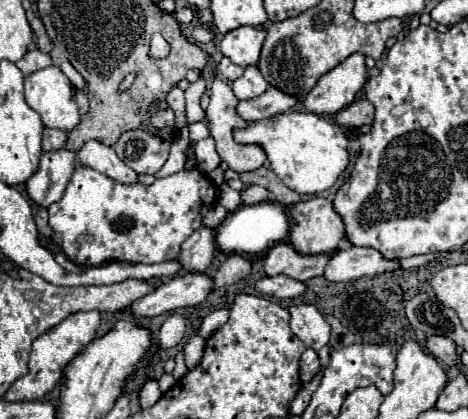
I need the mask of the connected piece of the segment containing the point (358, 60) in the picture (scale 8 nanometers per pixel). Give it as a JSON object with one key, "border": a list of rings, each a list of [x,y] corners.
{"border":[[[353,53],[319,79],[317,85],[303,97],[301,105],[307,113],[335,115],[355,101],[365,81],[365,57],[361,53]]]}

